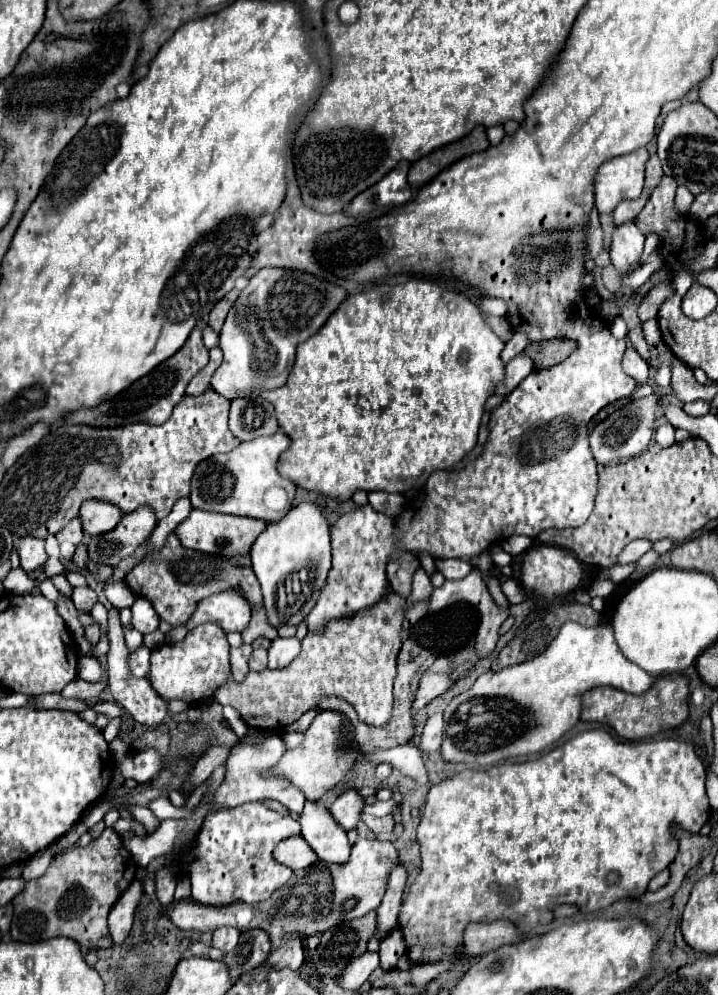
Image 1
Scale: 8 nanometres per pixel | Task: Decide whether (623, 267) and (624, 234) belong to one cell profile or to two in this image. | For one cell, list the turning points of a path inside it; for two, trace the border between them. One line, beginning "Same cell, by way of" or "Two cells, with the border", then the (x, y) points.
Same cell, by way of (621, 259), (627, 247)

